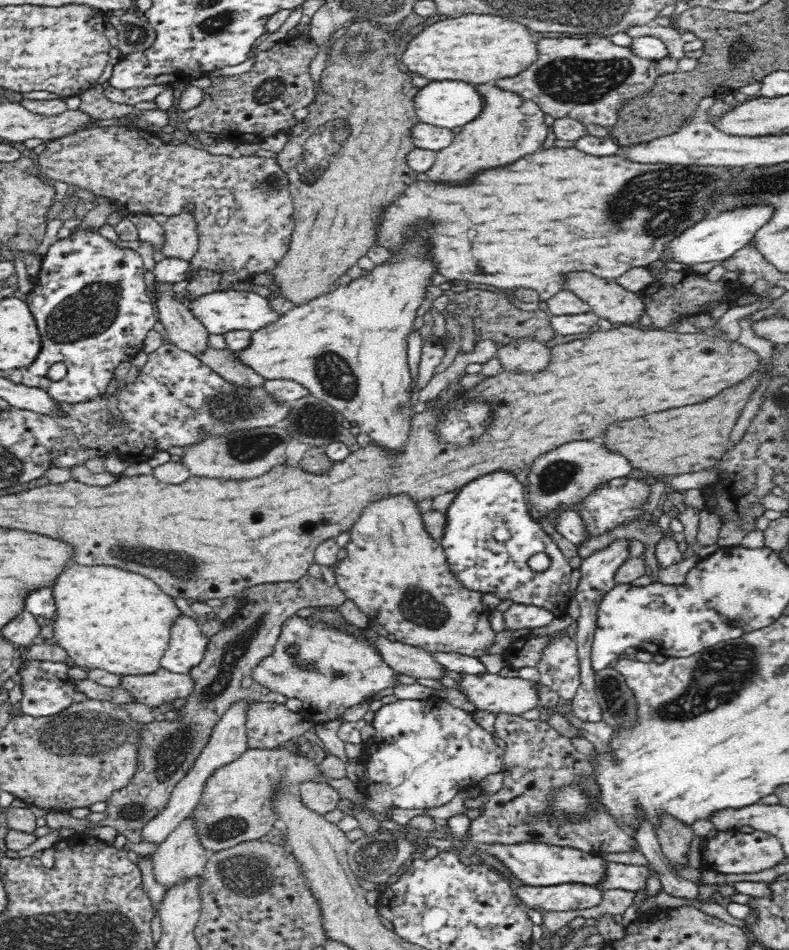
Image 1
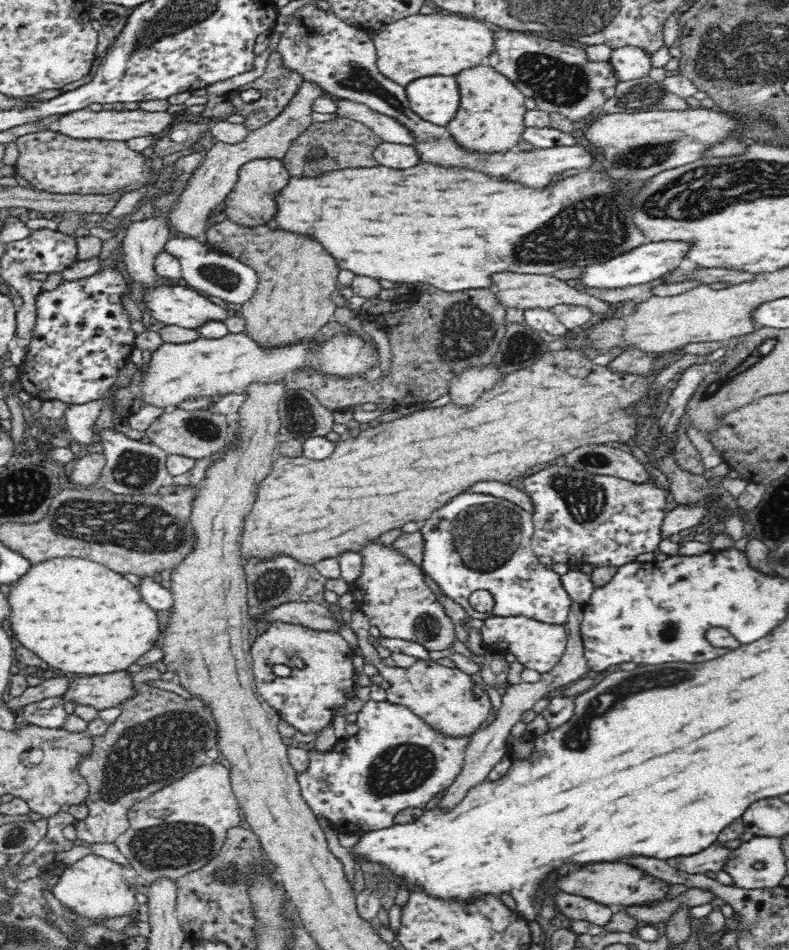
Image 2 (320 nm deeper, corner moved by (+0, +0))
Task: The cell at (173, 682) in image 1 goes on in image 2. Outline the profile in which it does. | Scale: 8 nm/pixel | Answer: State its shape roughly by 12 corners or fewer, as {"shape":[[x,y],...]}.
{"shape":[[132,673],[75,677],[64,700],[98,710],[138,696]]}

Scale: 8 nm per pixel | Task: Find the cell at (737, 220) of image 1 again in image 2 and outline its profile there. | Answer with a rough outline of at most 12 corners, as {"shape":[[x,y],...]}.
{"shape":[[649,241],[584,267],[582,286],[644,284],[680,268],[694,241]]}

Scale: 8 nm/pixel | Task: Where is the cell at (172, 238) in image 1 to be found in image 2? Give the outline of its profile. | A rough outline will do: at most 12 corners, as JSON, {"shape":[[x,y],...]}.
{"shape":[[303,79],[244,142],[199,137],[199,167],[167,210],[173,233],[215,252],[207,229],[243,164],[282,160],[326,95]]}

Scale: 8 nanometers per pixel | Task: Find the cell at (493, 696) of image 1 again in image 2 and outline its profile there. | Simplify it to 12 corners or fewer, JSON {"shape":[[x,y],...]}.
{"shape":[[352,610],[365,662],[402,703],[447,735],[472,734],[491,693],[458,667],[417,660],[390,667],[368,643],[371,620]]}

